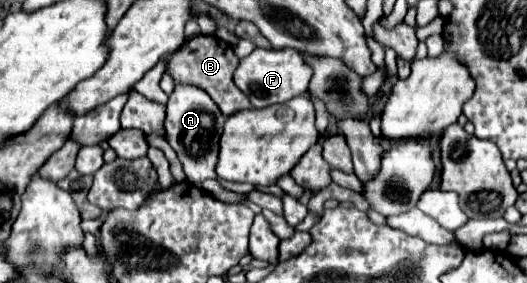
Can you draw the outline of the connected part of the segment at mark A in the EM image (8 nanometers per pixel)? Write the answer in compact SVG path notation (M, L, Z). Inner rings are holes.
M175 86L175 90L171 92L165 118L167 142L179 154L189 182L203 184L207 178L219 180L215 174L215 156L219 152L219 134L223 130L223 122L225 116L203 90L197 90L195 86Z

